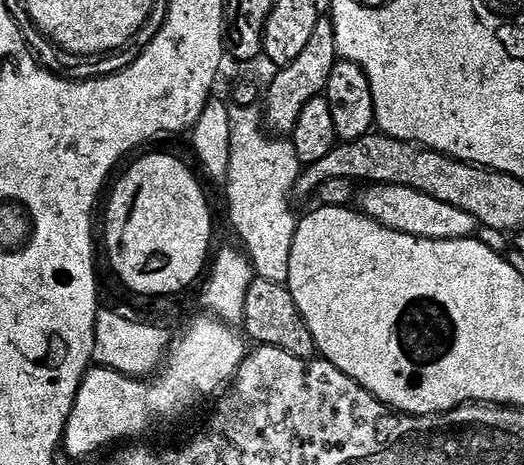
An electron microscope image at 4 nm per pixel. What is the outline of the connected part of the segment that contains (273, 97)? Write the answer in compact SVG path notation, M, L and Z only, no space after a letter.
M322 17L318 25L314 25L314 33L306 49L290 65L279 68L275 72L272 84L266 87L262 99L262 114L267 130L280 137L291 136L294 125L298 125L298 116L306 109L309 101L321 98L330 81L330 72L334 69L338 56L334 45L334 25L331 18Z

